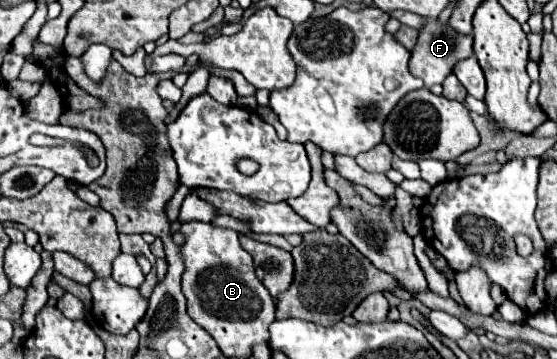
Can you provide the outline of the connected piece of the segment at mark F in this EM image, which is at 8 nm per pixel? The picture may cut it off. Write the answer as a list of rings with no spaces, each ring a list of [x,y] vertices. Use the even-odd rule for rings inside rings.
[[[429,19],[429,23],[419,31],[419,39],[415,49],[411,51],[409,59],[409,71],[411,75],[425,81],[425,87],[429,89],[435,83],[443,83],[445,77],[453,71],[453,65],[459,59],[465,59],[473,53],[473,39],[469,35],[457,35],[449,25],[439,25],[437,19]]]

